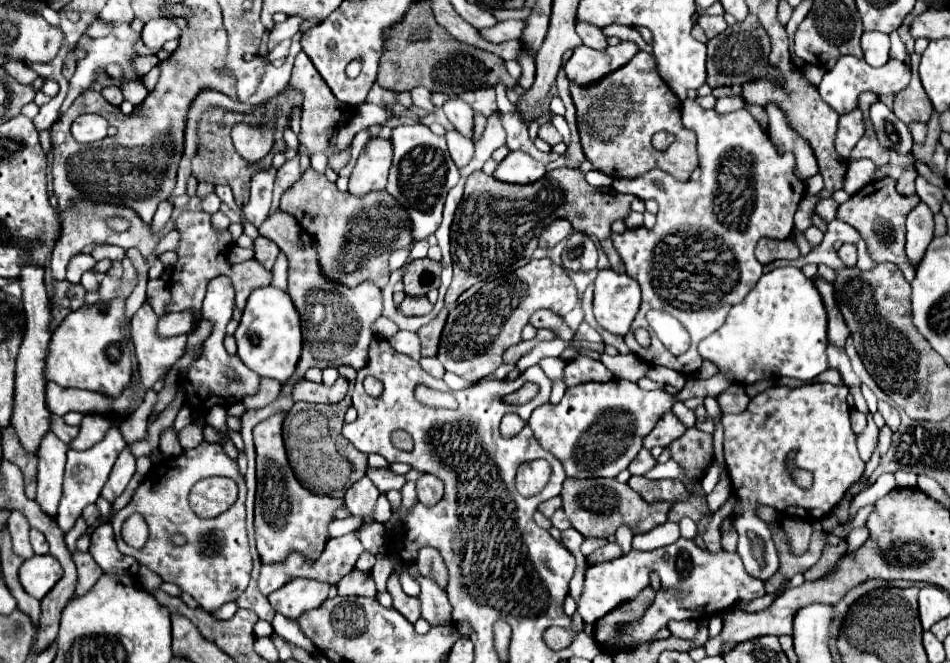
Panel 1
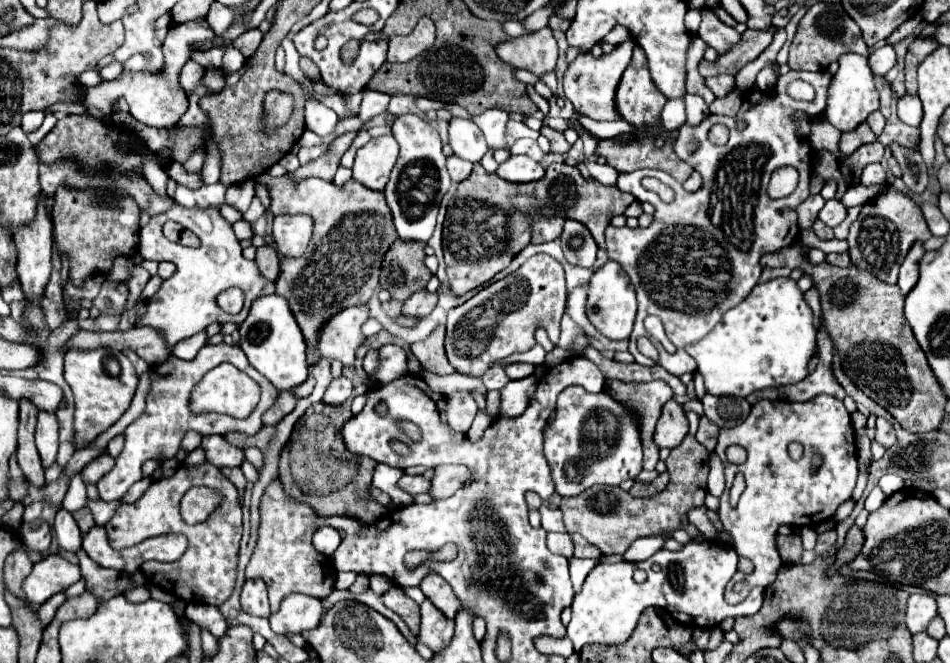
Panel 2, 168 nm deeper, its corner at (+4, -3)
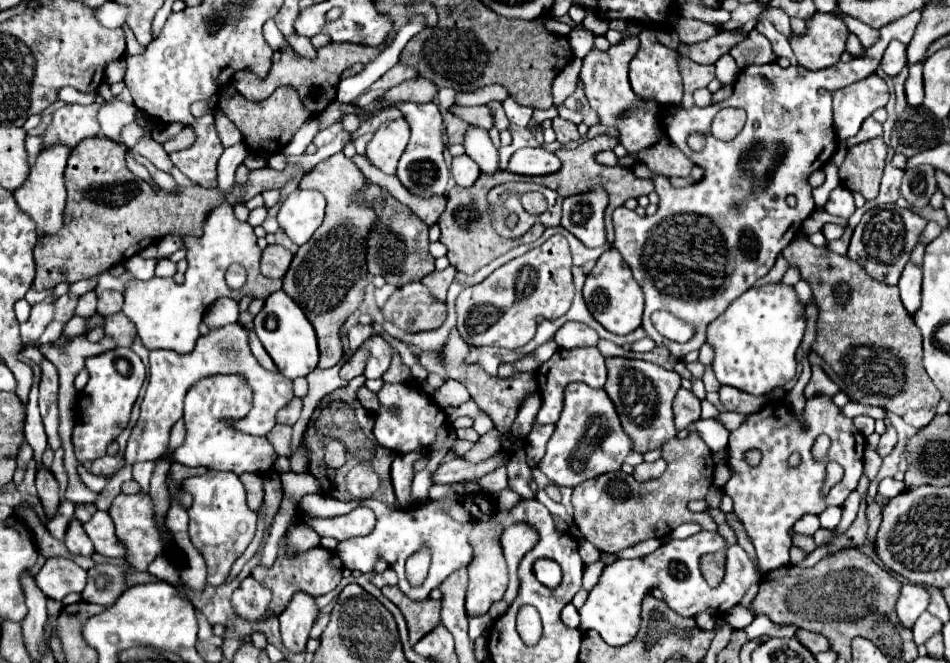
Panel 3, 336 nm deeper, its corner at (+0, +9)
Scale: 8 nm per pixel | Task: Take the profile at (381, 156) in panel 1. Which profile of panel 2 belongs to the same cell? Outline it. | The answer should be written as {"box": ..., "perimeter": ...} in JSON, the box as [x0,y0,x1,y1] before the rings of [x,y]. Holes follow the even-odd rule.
{"box":[352,134,398,190],"perimeter":[[[392,134],[372,138],[356,152],[352,178],[370,190],[384,190],[396,158],[398,142],[392,138]]]}

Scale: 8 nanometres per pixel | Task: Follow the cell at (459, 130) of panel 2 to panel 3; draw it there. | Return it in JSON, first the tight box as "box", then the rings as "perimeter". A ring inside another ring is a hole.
{"box":[464,126,502,176],"perimeter":[[[472,126],[466,132],[464,148],[466,148],[466,154],[480,166],[482,174],[492,176],[492,174],[502,170],[500,168],[500,158],[498,158],[498,148],[494,148],[486,130],[482,130],[478,126]]]}

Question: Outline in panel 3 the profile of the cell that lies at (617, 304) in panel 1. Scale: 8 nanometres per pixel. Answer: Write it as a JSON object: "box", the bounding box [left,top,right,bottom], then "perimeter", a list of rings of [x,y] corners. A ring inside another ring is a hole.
{"box":[582,248,644,336],"perimeter":[[[616,248],[606,250],[598,258],[596,266],[586,276],[582,294],[584,294],[586,306],[588,306],[590,314],[596,318],[596,322],[600,322],[612,334],[624,336],[624,334],[630,334],[636,328],[640,328],[642,310],[644,310],[644,294],[642,294],[642,288],[636,286],[636,280],[632,278],[632,272],[628,270],[628,264],[622,260],[622,256]]]}

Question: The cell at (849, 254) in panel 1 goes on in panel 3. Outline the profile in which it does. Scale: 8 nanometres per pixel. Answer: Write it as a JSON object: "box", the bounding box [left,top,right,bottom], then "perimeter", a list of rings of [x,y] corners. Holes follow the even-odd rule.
{"box":[828,226,852,254],"perimeter":[[[848,226],[846,230],[844,230],[844,234],[842,234],[842,238],[838,238],[838,240],[834,240],[834,242],[830,242],[828,244],[828,248],[832,250],[832,252],[836,252],[836,254],[846,254],[846,250],[848,250],[848,244],[850,244],[850,236],[852,236],[852,228]]]}

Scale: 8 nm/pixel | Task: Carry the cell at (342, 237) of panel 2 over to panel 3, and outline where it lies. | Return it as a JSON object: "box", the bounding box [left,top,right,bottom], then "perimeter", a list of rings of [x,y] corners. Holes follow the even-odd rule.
{"box":[284,152,376,368],"perimeter":[[[338,152],[328,160],[320,162],[300,182],[300,188],[322,192],[328,206],[322,226],[296,252],[284,276],[284,290],[294,302],[300,304],[318,334],[318,368],[332,368],[342,360],[344,350],[338,334],[340,326],[364,300],[364,284],[368,276],[368,270],[364,266],[364,242],[368,238],[372,222],[376,220],[372,210],[356,204],[356,192],[364,184],[368,184],[366,178],[360,174],[360,170],[356,170],[356,164],[344,156],[344,152]]]}

